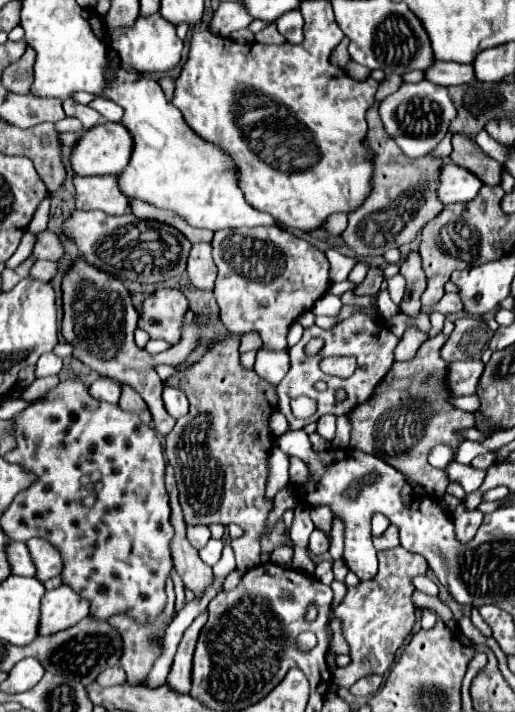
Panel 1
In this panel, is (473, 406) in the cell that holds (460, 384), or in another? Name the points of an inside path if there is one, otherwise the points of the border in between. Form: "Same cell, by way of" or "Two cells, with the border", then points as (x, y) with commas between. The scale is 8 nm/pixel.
Two cells, with the border (452, 397), (461, 397), (464, 395), (476, 394)

